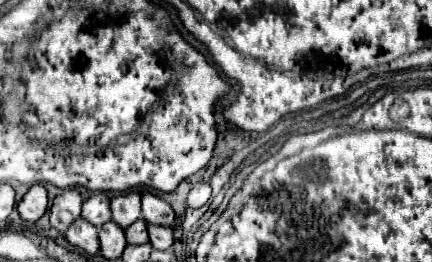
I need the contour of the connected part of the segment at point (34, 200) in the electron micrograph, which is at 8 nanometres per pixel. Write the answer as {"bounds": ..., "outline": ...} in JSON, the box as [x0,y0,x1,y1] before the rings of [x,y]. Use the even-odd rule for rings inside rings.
{"bounds":[18,185,48,223],"outline":[[[32,185],[18,203],[20,217],[32,223],[38,221],[46,213],[46,209],[48,209],[48,191],[42,185]]]}

